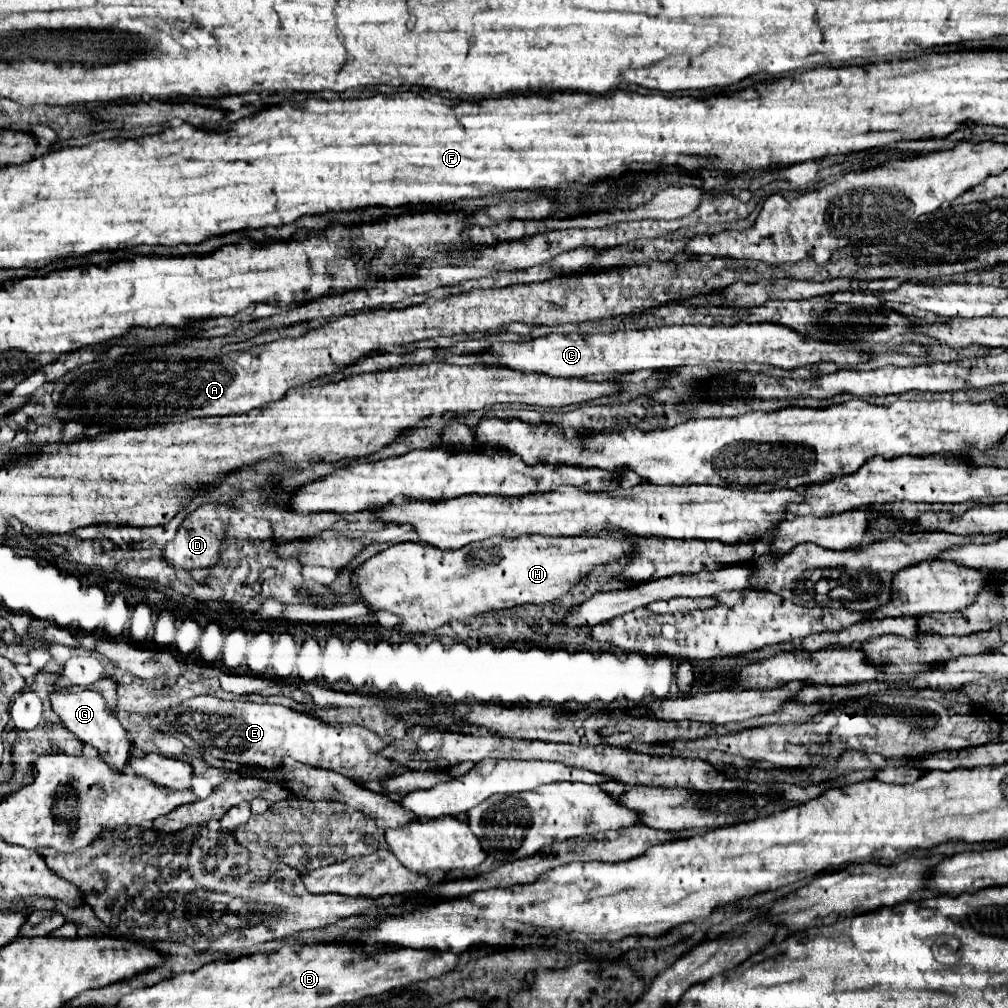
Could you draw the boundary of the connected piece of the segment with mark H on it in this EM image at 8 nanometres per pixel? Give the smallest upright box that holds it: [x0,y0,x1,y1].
[352,538,636,632]

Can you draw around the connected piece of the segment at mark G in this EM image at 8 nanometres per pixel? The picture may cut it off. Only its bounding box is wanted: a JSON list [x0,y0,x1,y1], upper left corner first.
[52,690,132,772]

